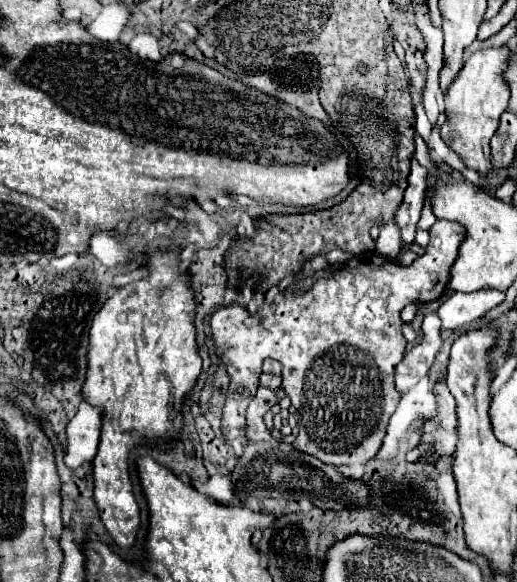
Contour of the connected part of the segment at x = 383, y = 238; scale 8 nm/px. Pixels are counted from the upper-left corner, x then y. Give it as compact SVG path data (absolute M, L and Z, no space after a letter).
M383 224L377 238L377 252L385 258L397 258L401 254L401 228L397 224Z

